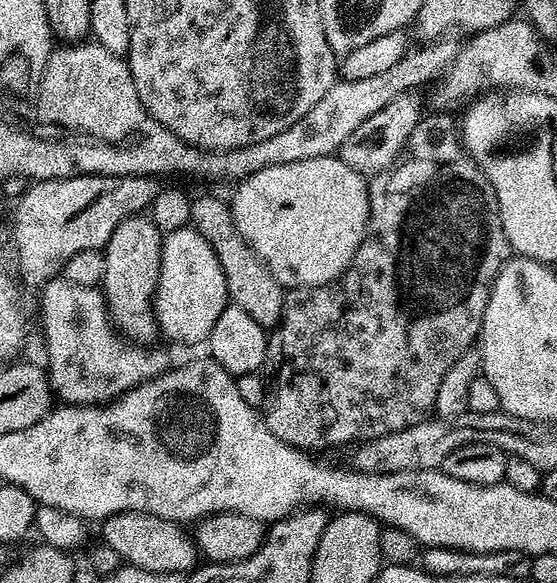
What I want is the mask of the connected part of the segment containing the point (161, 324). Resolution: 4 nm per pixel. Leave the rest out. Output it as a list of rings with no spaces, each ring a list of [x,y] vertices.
[[[190,225],[165,234],[160,250],[159,286],[153,301],[157,328],[162,337],[176,343],[203,344],[229,304],[226,279],[218,257],[205,237]]]

